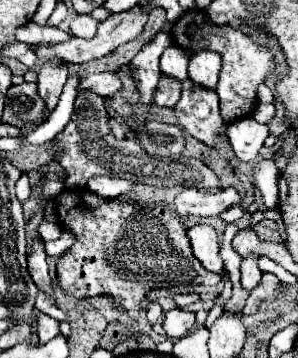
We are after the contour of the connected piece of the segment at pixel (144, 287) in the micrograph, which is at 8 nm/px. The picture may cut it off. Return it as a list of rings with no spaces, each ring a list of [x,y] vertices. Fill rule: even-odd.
[[[86,186],[60,192],[54,198],[54,208],[58,224],[76,237],[70,250],[56,262],[58,284],[74,298],[106,294],[114,298],[116,304],[122,304],[130,318],[136,320],[142,310],[142,300],[150,290],[188,284],[216,286],[222,280],[196,260],[186,226],[174,212],[158,212],[162,228],[154,228],[154,224],[150,224],[150,206],[118,198],[100,198]]]

